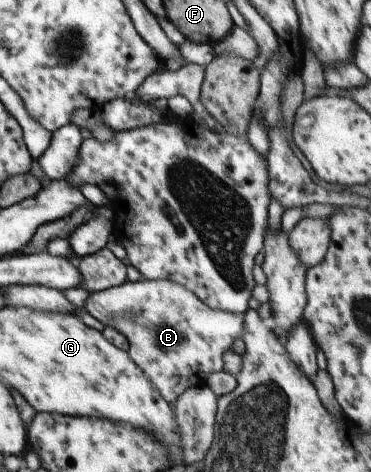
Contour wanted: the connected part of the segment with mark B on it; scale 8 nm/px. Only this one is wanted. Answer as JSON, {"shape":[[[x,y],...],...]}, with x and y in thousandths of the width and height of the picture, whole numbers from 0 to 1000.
{"shape":[[[340,593],[326,604],[245,619],[224,638],[218,653],[245,665],[248,674],[264,678],[275,691],[329,706],[348,729],[345,754],[396,797],[437,847],[461,860],[472,854],[472,843],[501,831],[501,824],[555,816],[563,792],[601,782],[598,748],[623,737],[631,718],[647,714],[652,703],[655,665],[628,667],[617,661],[571,657],[544,644],[518,619],[464,595]]]}

